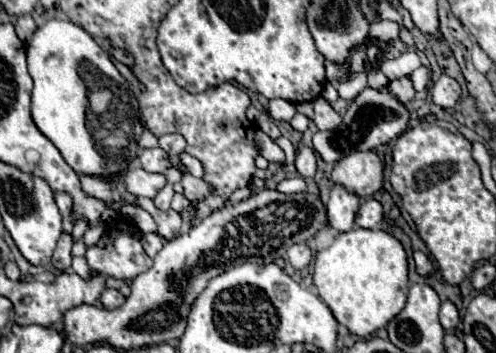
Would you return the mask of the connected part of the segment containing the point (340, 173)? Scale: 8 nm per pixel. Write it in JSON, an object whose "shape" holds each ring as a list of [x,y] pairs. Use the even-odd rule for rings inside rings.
{"shape":[[[354,152],[336,162],[332,180],[344,184],[344,188],[352,188],[360,198],[370,198],[382,188],[384,166],[376,152]]]}

